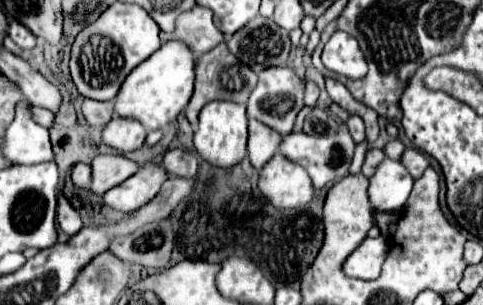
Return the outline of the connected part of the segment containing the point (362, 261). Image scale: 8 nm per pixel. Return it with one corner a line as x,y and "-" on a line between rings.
384,236
378,238
364,238
362,244
344,260
342,270
346,276
362,278
362,280
374,280
380,276
382,262
386,260
388,244

